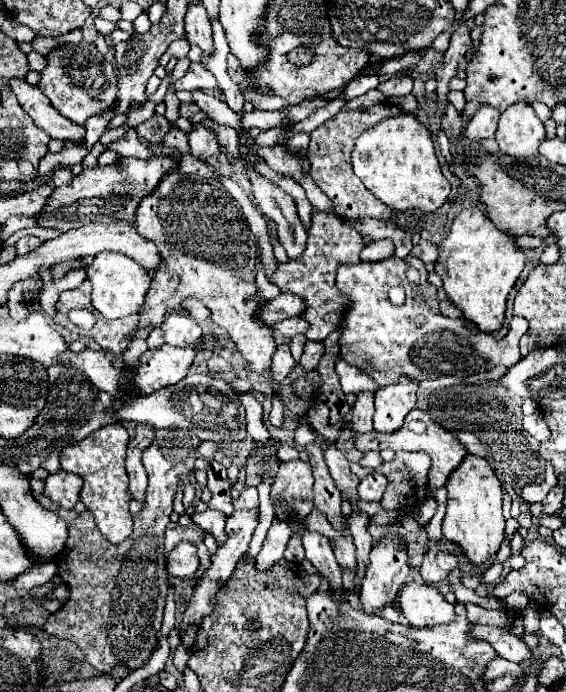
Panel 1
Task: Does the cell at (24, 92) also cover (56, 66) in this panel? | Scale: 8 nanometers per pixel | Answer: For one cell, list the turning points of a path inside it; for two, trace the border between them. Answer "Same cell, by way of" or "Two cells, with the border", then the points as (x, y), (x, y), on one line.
Two cells, with the border (39, 86), (39, 89), (51, 101), (51, 105), (61, 115), (64, 115), (72, 122), (84, 125)

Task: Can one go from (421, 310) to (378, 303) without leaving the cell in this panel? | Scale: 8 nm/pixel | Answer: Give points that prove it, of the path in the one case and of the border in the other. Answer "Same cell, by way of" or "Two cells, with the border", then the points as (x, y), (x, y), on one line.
Same cell, by way of (408, 312)

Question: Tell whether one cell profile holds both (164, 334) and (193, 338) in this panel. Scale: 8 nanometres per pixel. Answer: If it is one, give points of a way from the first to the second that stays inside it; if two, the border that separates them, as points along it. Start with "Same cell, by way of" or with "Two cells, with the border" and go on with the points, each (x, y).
Same cell, by way of (181, 335)

